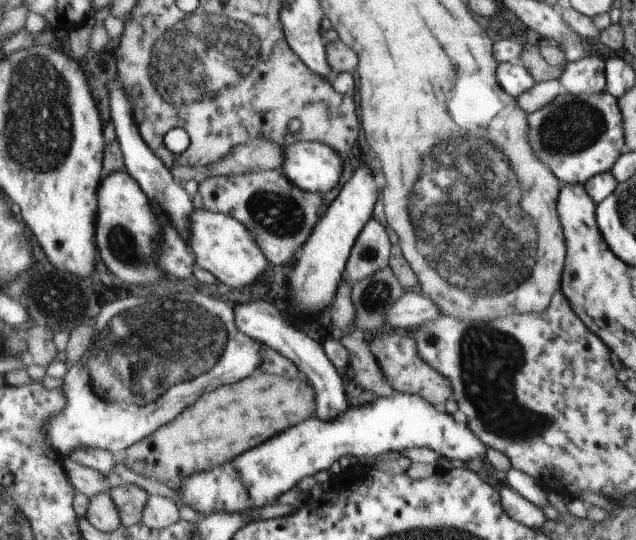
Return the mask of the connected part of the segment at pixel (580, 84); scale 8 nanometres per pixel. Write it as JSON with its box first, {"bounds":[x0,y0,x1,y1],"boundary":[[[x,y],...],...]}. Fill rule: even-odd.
{"bounds":[561,56,606,95],"boundary":[[[585,56],[569,62],[561,80],[575,95],[598,94],[606,90],[606,60],[601,56]]]}

